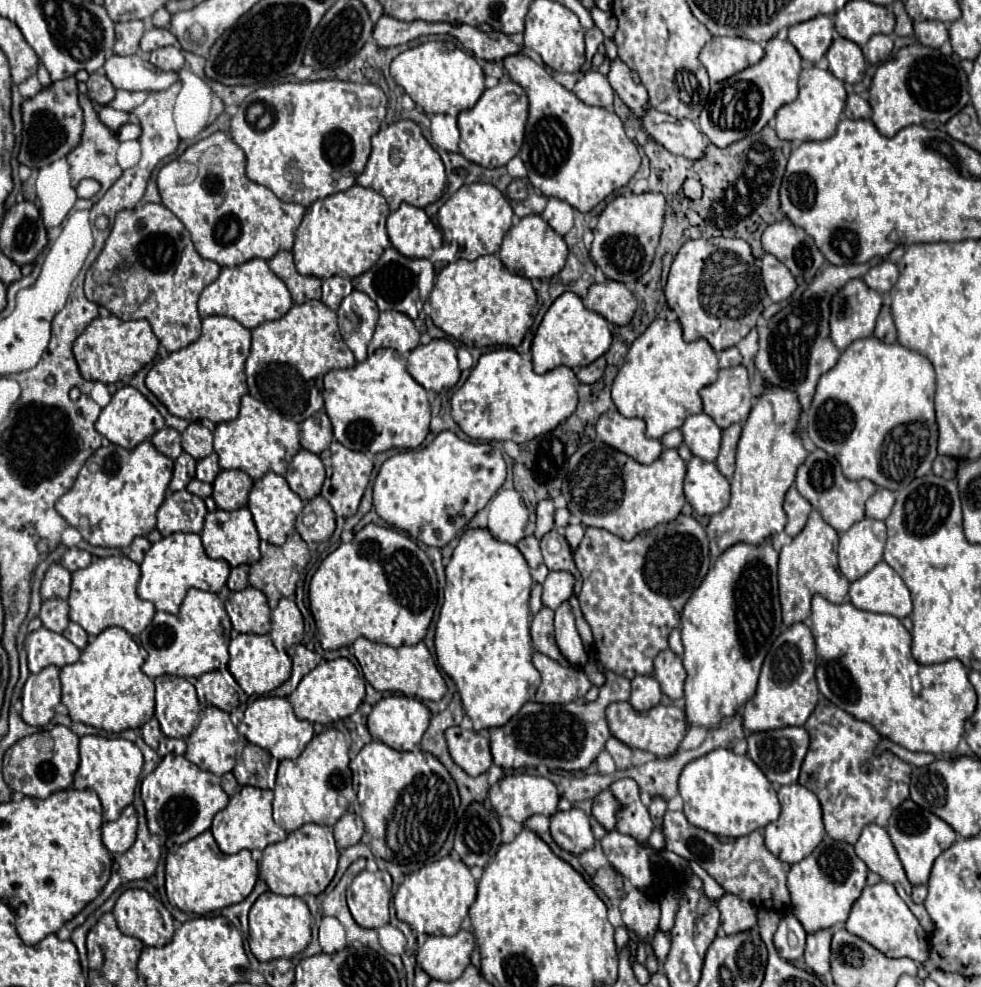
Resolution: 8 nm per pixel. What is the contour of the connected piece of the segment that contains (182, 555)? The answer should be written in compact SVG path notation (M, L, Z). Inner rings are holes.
M177 532L177 534L161 538L145 554L145 560L141 562L141 578L137 584L137 596L153 602L157 610L177 614L189 588L219 592L229 578L229 570L231 566L225 560L213 560L205 554L199 534Z

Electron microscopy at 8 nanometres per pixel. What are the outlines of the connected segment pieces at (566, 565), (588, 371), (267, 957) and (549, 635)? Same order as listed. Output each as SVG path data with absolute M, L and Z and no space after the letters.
M551 530L541 540L541 552L543 552L545 566L549 570L565 570L565 572L571 572L575 578L573 591L578 595L582 588L582 578L575 566L575 562L573 562L573 552L571 552L567 540L557 530Z
M601 356L601 358L597 358L595 362L591 362L589 366L581 368L579 374L577 374L577 378L579 378L579 382L583 382L583 384L593 384L593 382L597 382L597 380L603 376L603 370L605 370L605 358Z
M265 892L257 898L249 912L249 946L259 962L271 962L273 958L293 958L301 954L312 938L312 914L307 904L297 896L279 896Z
M541 608L539 614L533 616L531 620L531 638L533 638L533 646L547 654L549 658L553 658L555 662L559 662L561 666L571 666L567 662L567 658L561 654L561 650L555 644L555 632L553 632L553 610L551 608Z

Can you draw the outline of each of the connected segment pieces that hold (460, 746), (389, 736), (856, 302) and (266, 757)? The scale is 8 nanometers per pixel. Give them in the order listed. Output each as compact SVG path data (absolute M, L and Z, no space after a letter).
M455 726L445 732L445 738L447 738L451 758L469 776L485 774L491 768L493 756L489 754L487 732L473 732L473 730L463 730L463 728Z
M387 696L373 706L373 712L367 720L367 728L372 738L377 738L393 750L413 750L421 742L421 736L425 734L429 720L431 712L423 702L407 696Z
M855 278L855 280L847 282L831 302L831 320L829 320L829 324L831 324L833 344L843 352L851 342L873 336L875 320L881 312L881 306L883 306L881 294L877 294L877 290L871 290L861 278Z
M247 744L239 762L233 768L233 774L239 782L239 786L255 786L255 788L273 788L275 786L275 774L277 774L277 760L273 756L255 746Z

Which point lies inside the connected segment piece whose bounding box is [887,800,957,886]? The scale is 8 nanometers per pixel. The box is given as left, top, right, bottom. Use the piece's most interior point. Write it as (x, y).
(919, 837)

